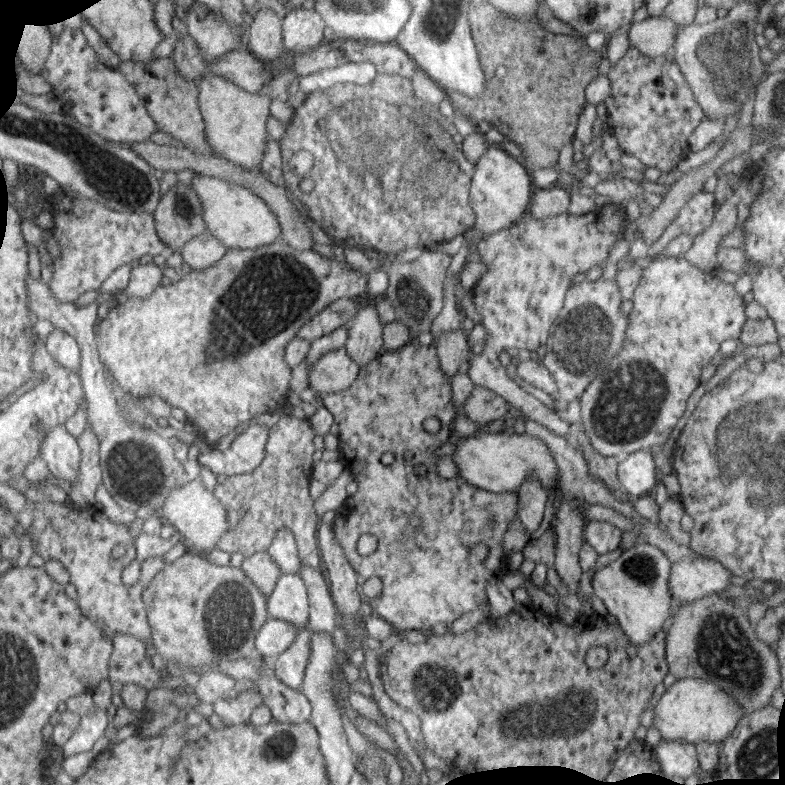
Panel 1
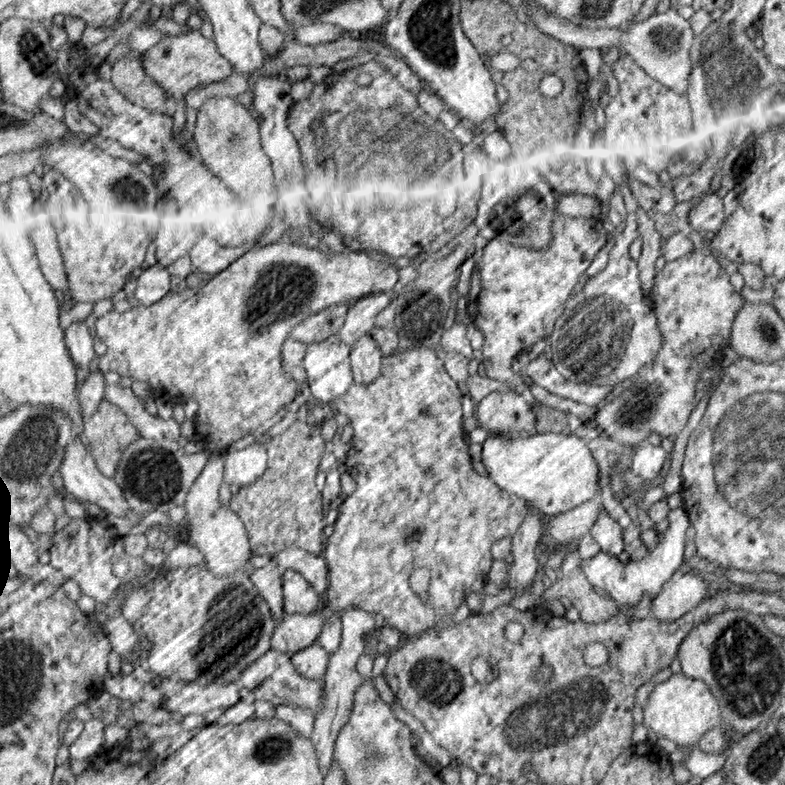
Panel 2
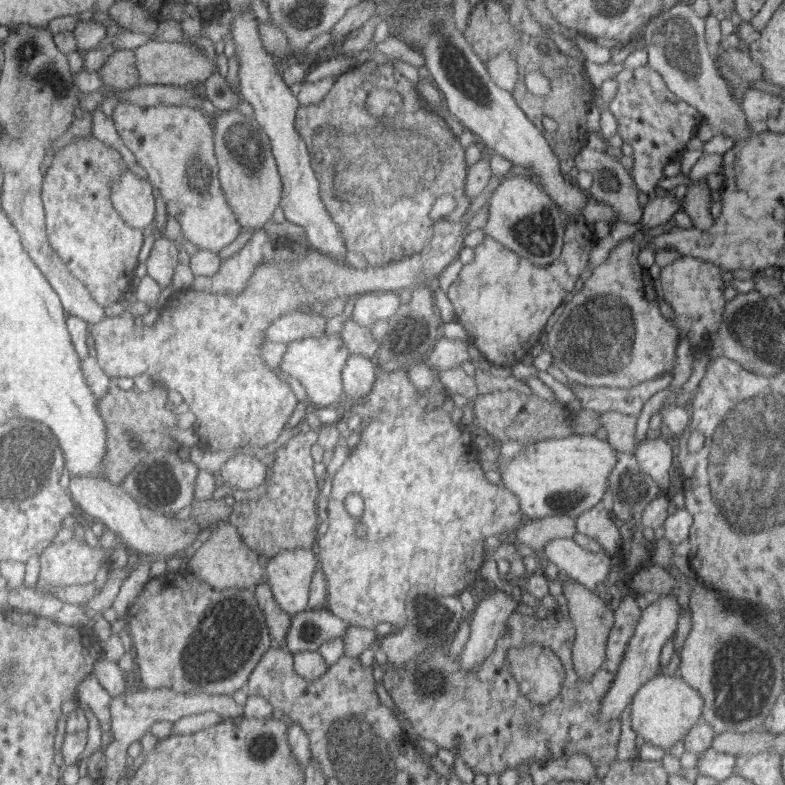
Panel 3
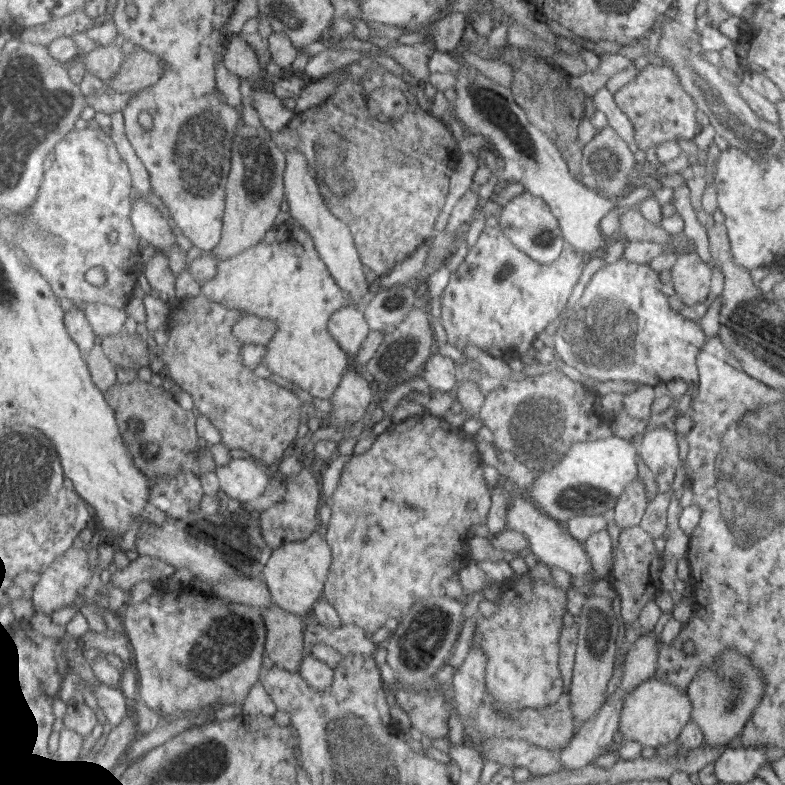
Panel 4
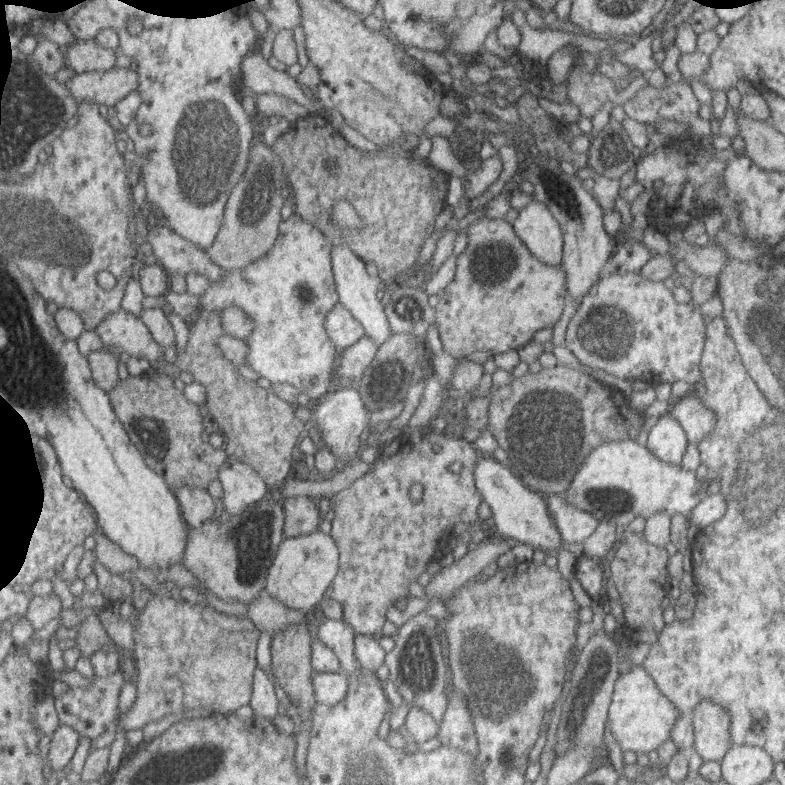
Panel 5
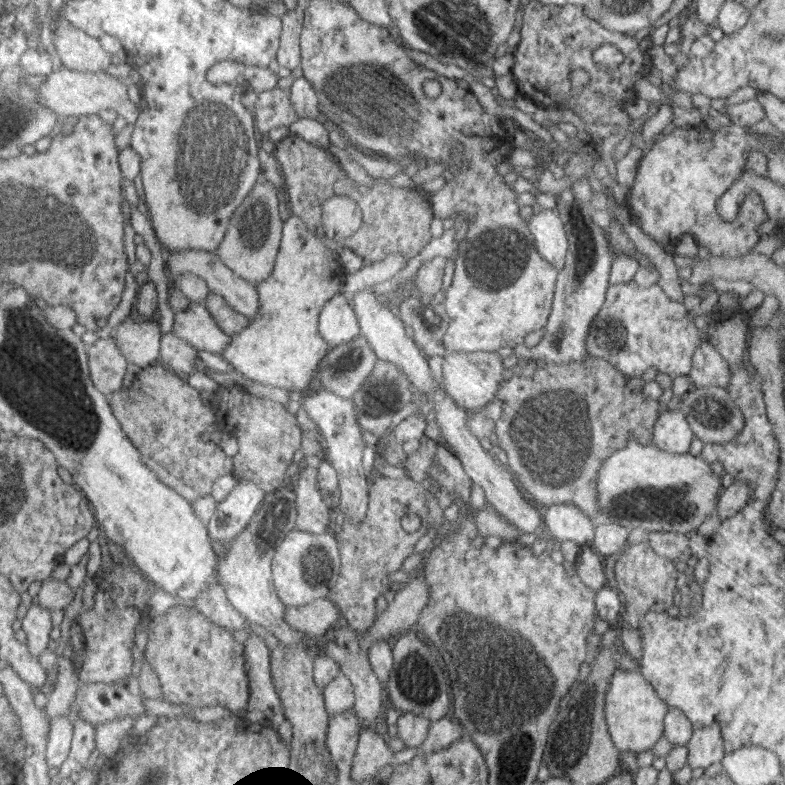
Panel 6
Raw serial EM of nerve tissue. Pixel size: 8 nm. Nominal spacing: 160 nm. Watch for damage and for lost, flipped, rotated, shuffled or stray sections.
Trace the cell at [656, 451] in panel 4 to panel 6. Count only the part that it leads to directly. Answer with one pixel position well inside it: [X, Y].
[673, 434]

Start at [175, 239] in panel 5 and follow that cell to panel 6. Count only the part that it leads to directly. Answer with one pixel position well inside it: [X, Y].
[244, 297]

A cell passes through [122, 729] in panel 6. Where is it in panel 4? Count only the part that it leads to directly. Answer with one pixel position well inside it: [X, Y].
[190, 652]

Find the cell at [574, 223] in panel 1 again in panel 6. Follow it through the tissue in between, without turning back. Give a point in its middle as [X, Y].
[502, 290]

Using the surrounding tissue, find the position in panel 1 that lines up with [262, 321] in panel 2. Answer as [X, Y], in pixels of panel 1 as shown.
[257, 322]

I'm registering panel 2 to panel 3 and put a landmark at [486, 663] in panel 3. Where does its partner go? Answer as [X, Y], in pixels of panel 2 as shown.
[491, 662]

